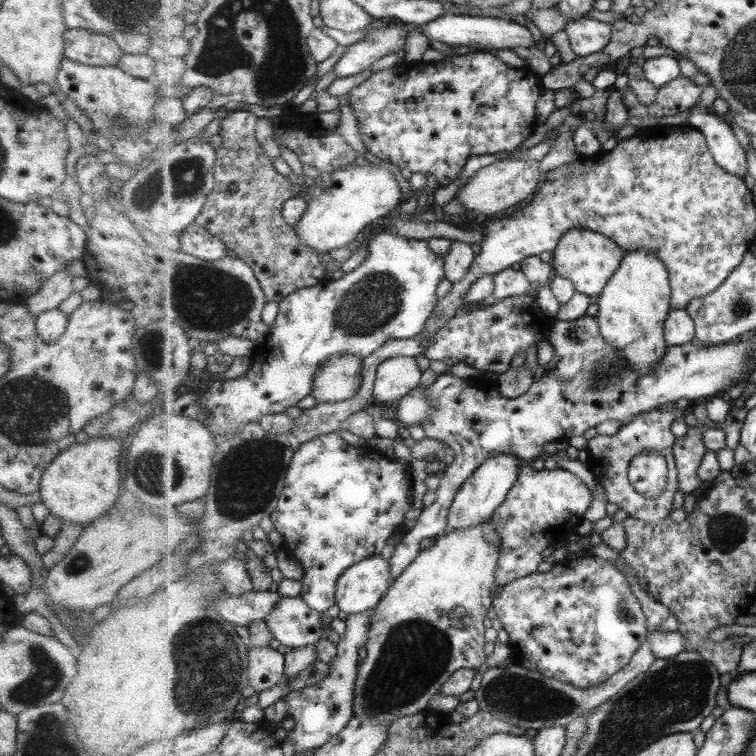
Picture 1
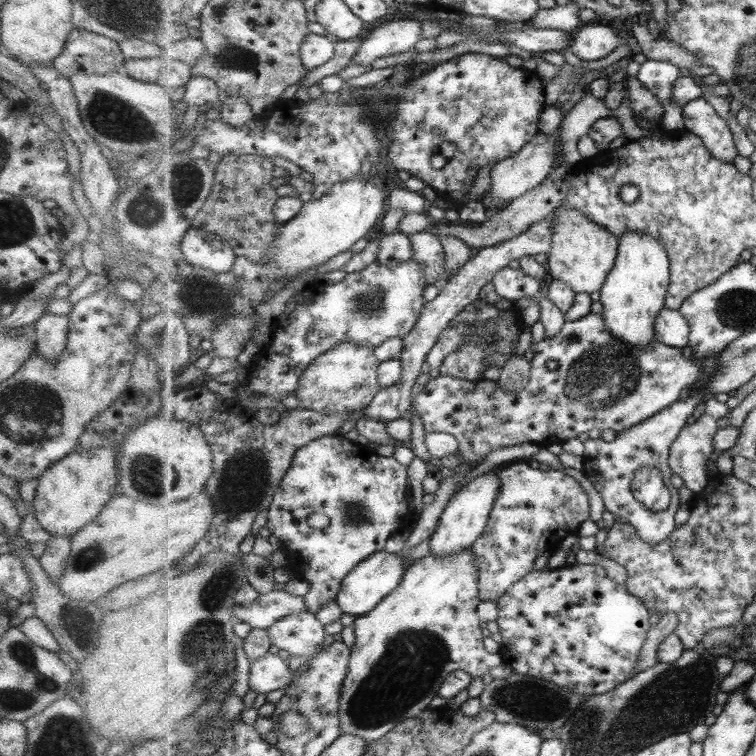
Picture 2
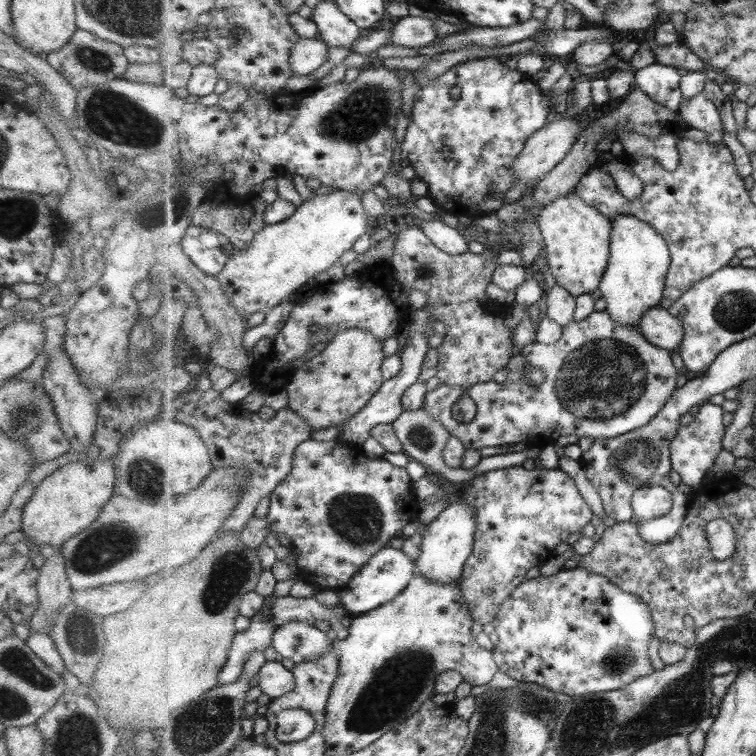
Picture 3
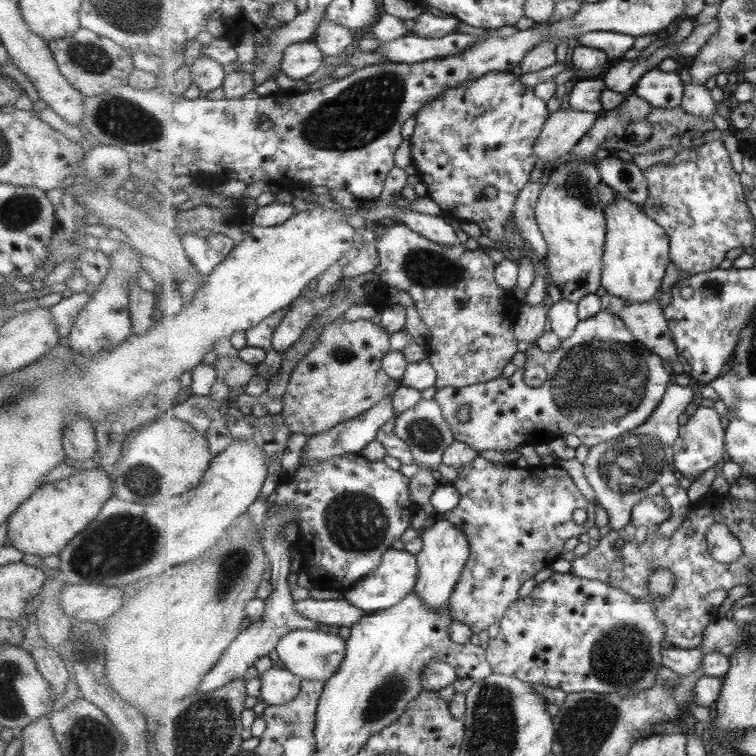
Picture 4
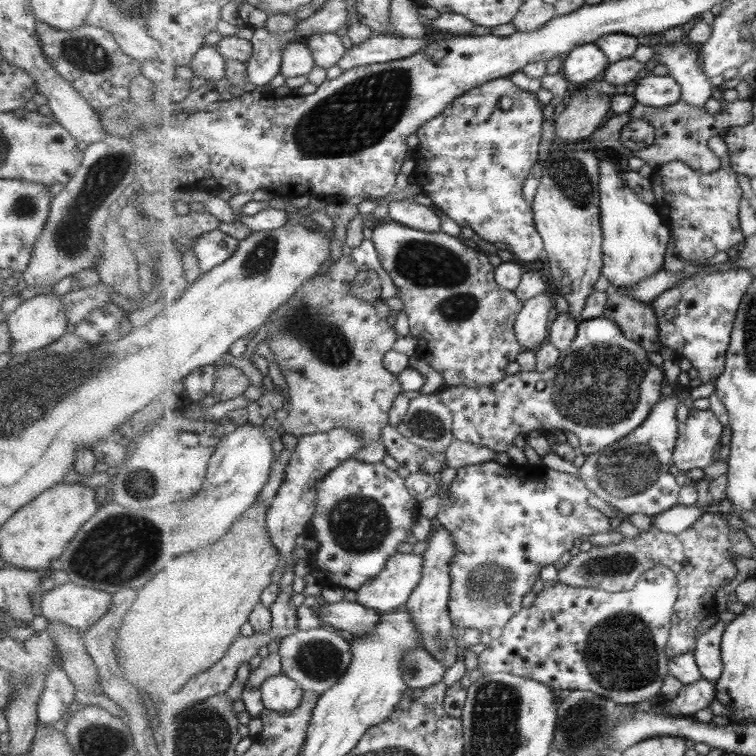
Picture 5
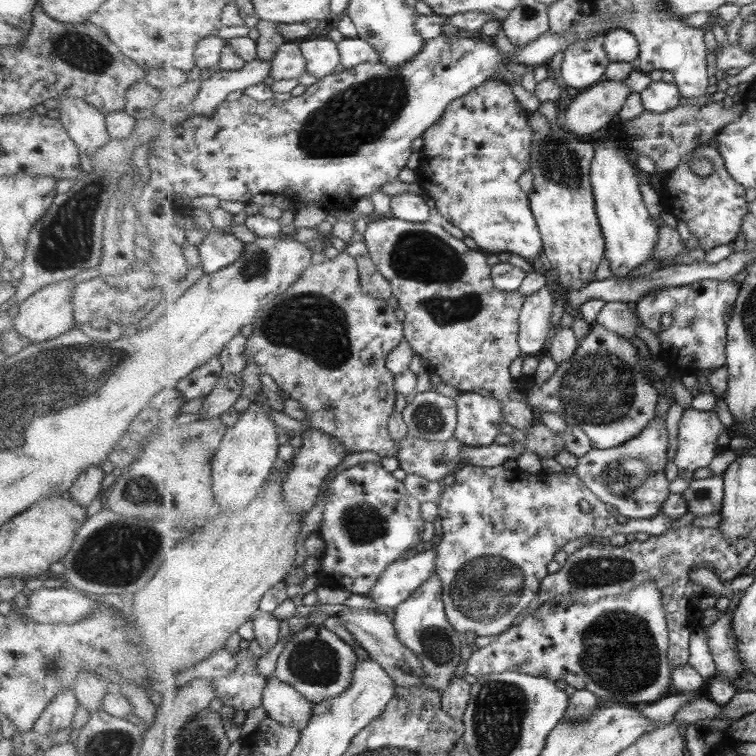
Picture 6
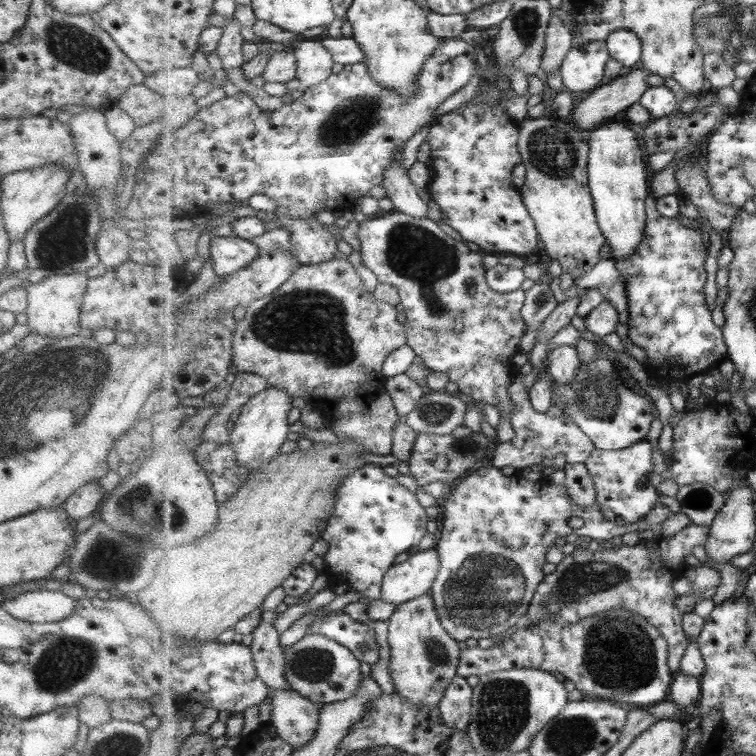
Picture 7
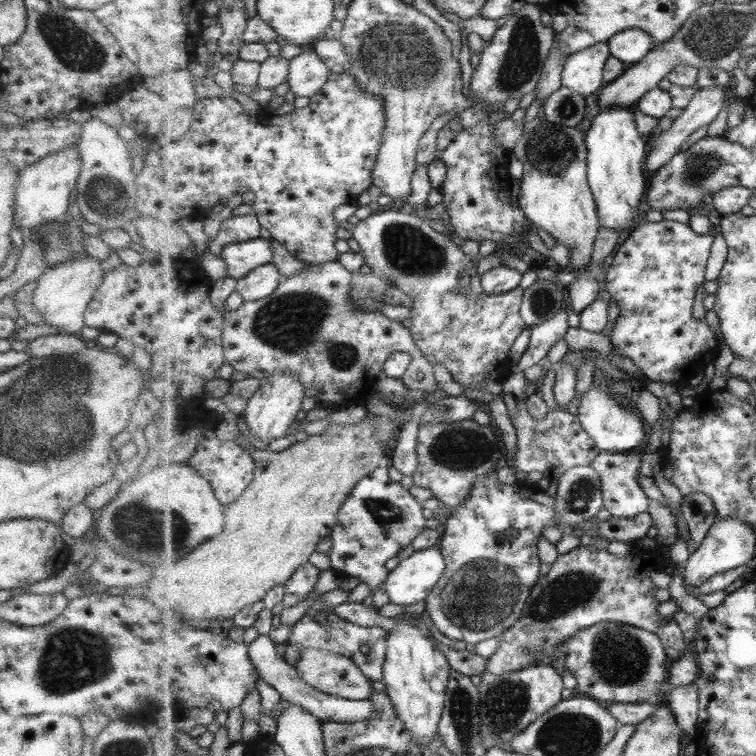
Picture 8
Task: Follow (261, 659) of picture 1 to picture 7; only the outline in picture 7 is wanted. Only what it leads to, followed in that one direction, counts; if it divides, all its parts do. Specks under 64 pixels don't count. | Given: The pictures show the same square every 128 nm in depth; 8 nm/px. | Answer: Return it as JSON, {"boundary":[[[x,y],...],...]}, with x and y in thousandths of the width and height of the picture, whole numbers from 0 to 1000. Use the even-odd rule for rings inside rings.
{"boundary":[[[385,911],[360,914],[358,956],[377,980],[396,991],[417,978],[425,956],[425,935]]]}

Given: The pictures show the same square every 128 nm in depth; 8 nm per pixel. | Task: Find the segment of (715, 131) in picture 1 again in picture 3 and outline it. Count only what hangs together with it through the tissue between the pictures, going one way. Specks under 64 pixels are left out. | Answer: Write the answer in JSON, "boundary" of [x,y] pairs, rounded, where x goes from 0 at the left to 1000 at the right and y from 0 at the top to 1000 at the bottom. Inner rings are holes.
{"boundary":[[[930,123],[905,130],[898,146],[906,164],[913,169],[922,169],[935,177],[935,184],[940,190],[954,190],[956,188],[956,161],[951,153],[948,140],[933,130]]]}

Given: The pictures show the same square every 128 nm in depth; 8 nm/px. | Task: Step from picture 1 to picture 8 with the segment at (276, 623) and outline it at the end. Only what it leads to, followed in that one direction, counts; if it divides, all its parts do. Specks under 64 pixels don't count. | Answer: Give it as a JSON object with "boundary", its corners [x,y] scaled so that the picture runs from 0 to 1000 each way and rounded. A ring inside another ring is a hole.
{"boundary":[[[402,857],[392,885],[403,902],[417,907],[425,915],[459,923],[459,926],[485,926],[495,917],[493,907],[491,907],[492,899],[485,897],[484,890],[470,874],[433,860]]]}

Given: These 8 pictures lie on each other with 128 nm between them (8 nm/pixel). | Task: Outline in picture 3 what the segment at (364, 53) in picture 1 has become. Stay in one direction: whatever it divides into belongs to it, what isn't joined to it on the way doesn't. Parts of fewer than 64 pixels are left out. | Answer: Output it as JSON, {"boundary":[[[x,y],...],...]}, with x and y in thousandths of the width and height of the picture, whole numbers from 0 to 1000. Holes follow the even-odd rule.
{"boundary":[[[538,21],[524,26],[521,42],[515,58],[537,61],[538,63],[557,63],[574,58],[578,50],[573,29],[557,21]]]}

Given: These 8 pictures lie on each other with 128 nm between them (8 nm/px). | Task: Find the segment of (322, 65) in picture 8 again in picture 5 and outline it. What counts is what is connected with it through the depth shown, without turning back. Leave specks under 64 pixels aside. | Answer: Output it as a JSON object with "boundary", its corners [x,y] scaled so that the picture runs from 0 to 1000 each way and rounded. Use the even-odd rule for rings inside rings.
{"boundary":[[[451,44],[425,45],[407,50],[406,60],[417,75],[417,85],[429,93],[448,85],[459,71],[459,63],[454,61]]]}

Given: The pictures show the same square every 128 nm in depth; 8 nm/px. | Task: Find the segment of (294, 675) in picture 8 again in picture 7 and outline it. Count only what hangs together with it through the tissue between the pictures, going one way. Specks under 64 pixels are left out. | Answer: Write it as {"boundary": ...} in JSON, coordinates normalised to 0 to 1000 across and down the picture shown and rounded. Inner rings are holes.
{"boundary":[[[347,823],[333,839],[331,853],[337,872],[337,882],[348,902],[361,914],[385,911],[388,905],[380,902],[380,881],[377,881],[376,857],[369,852],[369,833],[361,824]]]}

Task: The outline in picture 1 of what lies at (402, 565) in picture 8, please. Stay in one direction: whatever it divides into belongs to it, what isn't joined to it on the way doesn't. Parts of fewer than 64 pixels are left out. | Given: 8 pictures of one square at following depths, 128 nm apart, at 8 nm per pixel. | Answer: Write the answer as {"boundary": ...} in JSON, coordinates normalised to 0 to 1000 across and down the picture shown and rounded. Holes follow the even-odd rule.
{"boundary":[[[504,734],[479,741],[450,762],[444,795],[450,807],[468,813],[499,804],[517,778],[517,743]]]}

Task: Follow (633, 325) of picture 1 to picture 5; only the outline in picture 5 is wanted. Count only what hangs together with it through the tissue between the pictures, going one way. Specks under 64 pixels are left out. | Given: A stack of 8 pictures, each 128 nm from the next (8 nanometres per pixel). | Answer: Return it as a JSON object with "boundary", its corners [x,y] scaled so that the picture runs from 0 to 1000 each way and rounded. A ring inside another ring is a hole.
{"boundary":[[[808,212],[794,214],[795,238],[792,255],[796,259],[796,300],[799,307],[799,353],[796,362],[808,378],[825,381],[840,378],[848,370],[869,362],[880,349],[880,333],[885,328],[889,304],[876,283],[856,270],[832,243]]]}

